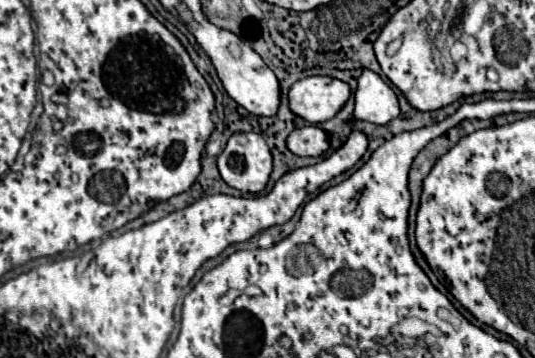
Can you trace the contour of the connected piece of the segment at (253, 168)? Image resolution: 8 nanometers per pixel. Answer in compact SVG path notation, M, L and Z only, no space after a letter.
M233 133L217 157L223 181L243 193L259 193L271 175L271 153L257 133Z

